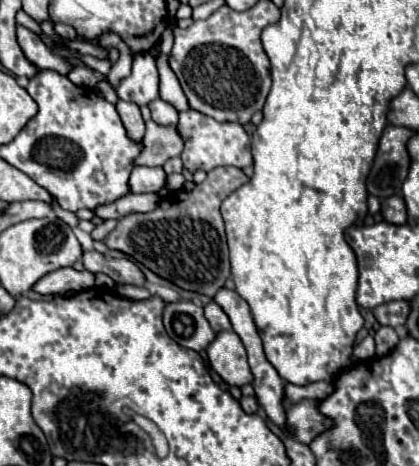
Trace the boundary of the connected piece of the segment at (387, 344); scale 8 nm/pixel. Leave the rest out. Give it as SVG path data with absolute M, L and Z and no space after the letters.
M379 327L375 333L375 355L385 357L391 349L395 349L397 343L399 343L399 337L397 337L395 329Z

